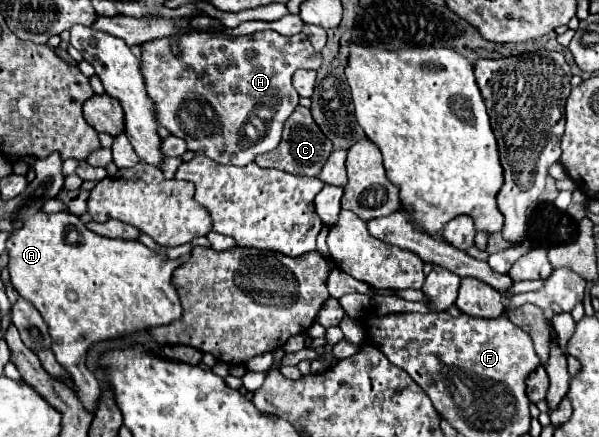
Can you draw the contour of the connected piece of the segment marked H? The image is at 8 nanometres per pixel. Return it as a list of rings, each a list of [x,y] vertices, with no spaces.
[[[257,31],[251,35],[225,35],[225,33],[193,33],[183,35],[175,45],[169,39],[145,43],[141,49],[141,73],[149,97],[157,103],[159,123],[173,135],[187,141],[195,153],[207,155],[217,163],[245,165],[255,161],[257,155],[267,153],[281,141],[281,129],[287,115],[299,105],[299,95],[291,85],[291,75],[297,69],[319,69],[321,53],[317,53],[303,33],[285,37],[277,31]]]

